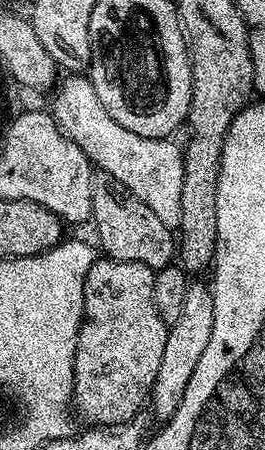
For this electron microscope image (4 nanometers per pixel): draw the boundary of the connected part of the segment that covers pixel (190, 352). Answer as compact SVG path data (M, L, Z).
M190 283L188 294L184 298L184 310L180 318L176 318L176 322L169 325L164 354L160 357L160 370L156 370L156 382L148 397L148 408L154 411L158 422L171 420L176 414L176 406L180 406L181 400L184 399L184 390L188 390L188 382L208 346L208 338L212 338L213 317L214 294L211 285Z

